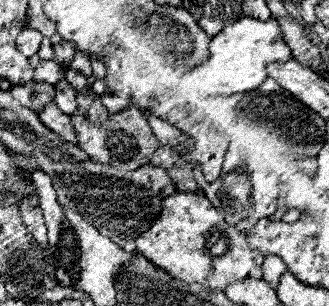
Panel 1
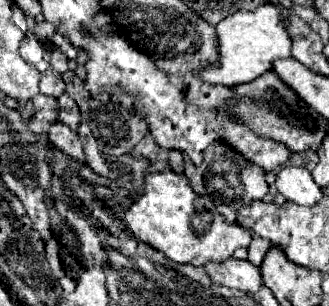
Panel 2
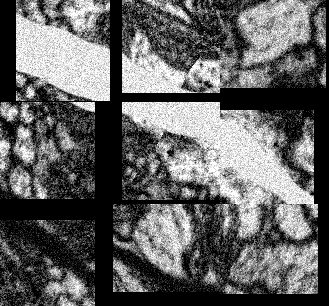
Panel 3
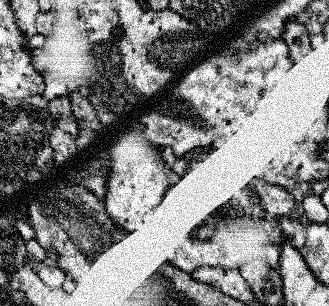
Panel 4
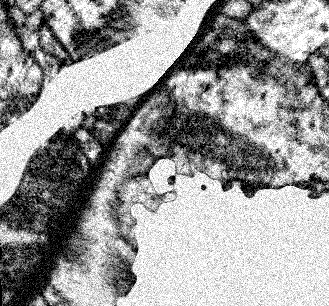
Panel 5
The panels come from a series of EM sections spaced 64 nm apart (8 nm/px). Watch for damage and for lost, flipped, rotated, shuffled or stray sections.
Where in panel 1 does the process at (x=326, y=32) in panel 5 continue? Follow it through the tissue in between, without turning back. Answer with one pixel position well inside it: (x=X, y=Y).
(x=240, y=54)

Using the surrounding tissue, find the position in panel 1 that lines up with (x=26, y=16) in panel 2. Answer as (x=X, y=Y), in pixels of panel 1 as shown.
(x=39, y=35)

